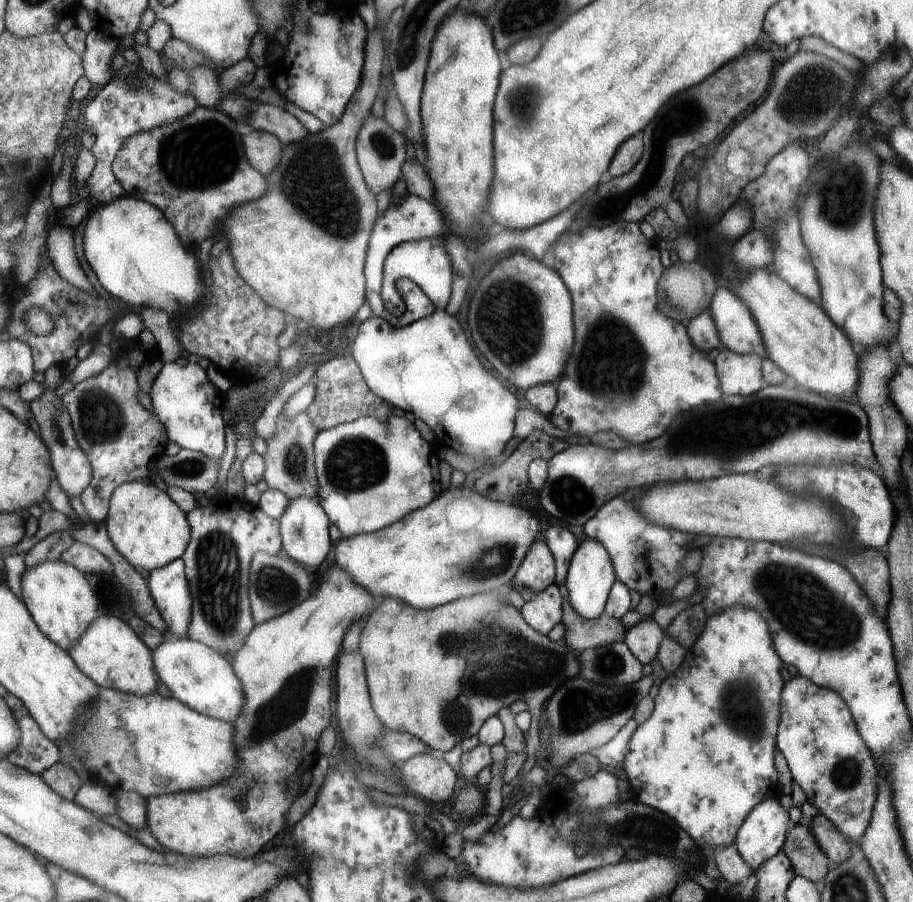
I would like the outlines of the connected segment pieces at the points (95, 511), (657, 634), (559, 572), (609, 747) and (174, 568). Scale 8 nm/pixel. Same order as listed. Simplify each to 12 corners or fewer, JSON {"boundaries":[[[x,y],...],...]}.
{"boundaries":[[[113,357],[62,395],[93,478],[80,500],[105,522],[123,483],[151,479],[168,443]],[[649,616],[621,640],[643,664],[655,658],[664,632]],[[549,526],[542,539],[554,555],[554,583],[564,584],[578,546],[569,529]],[[631,717],[605,744],[590,750],[601,768],[621,772],[637,721]],[[179,557],[149,574],[169,637],[188,637],[194,596]]]}

